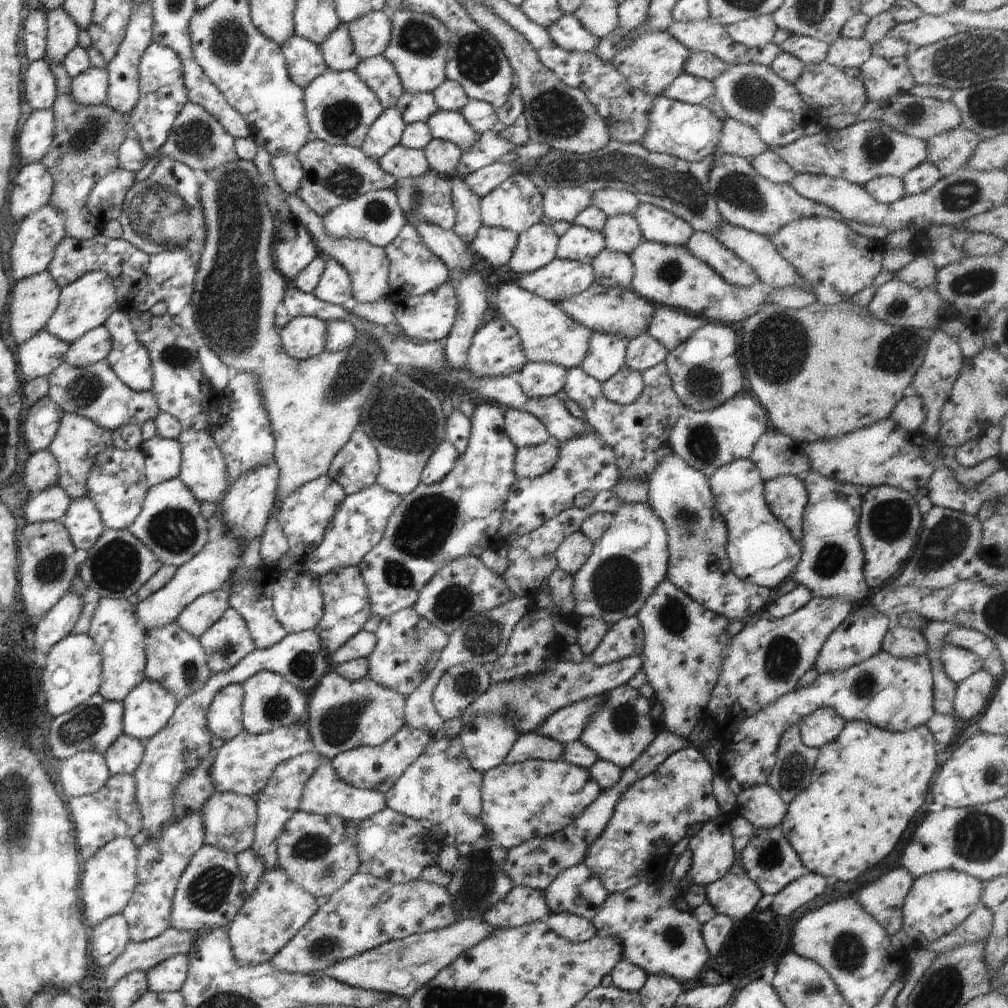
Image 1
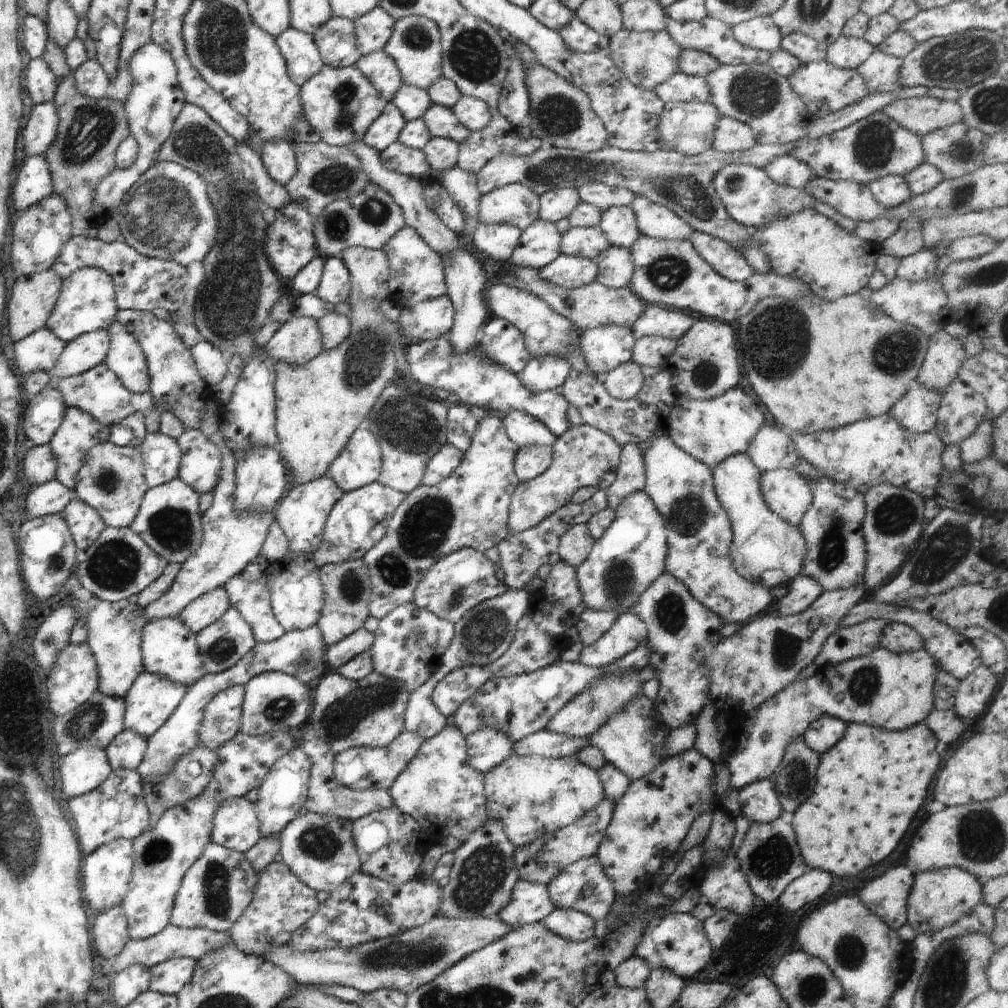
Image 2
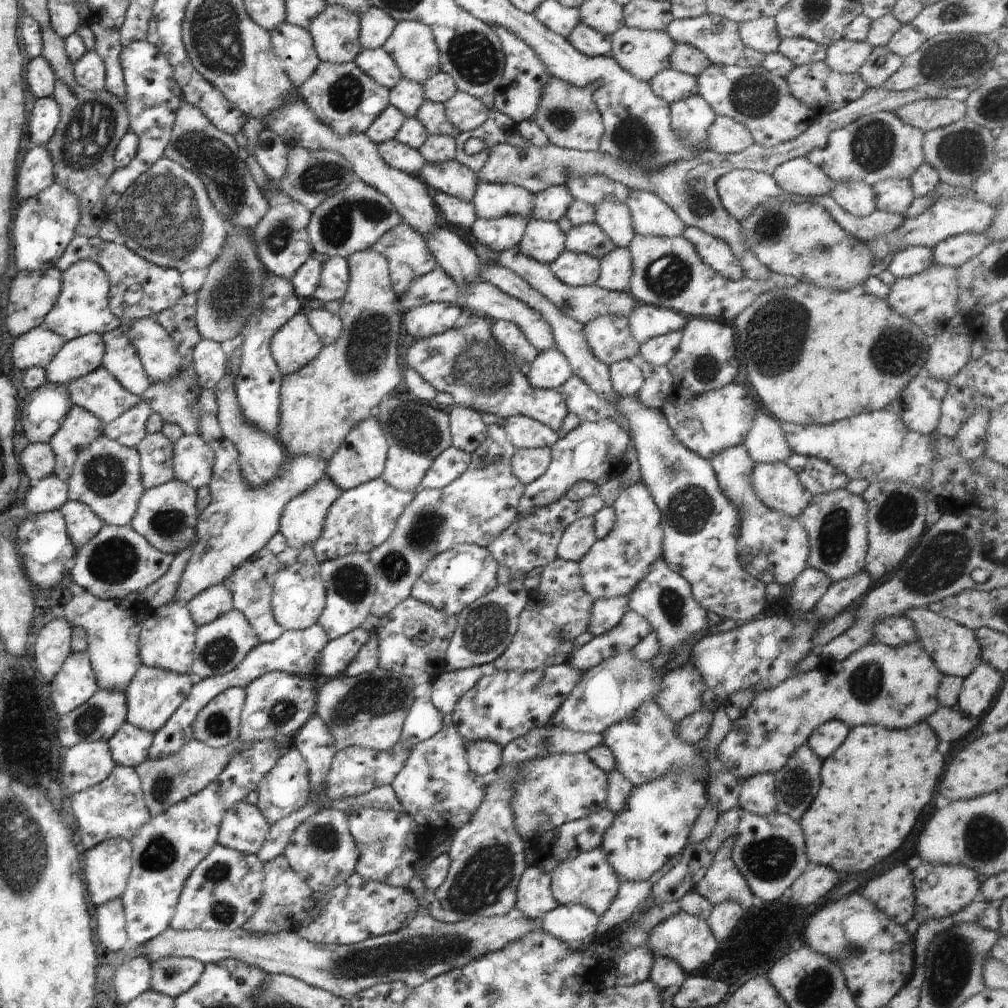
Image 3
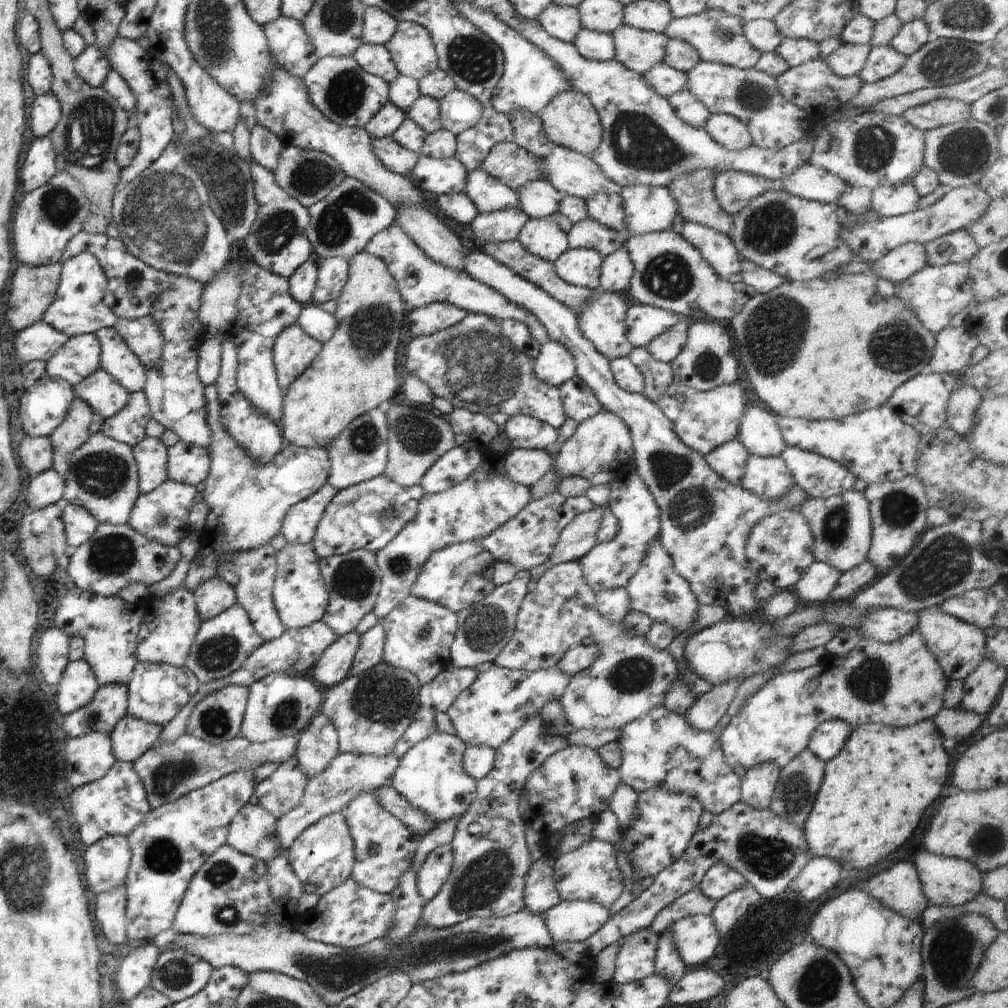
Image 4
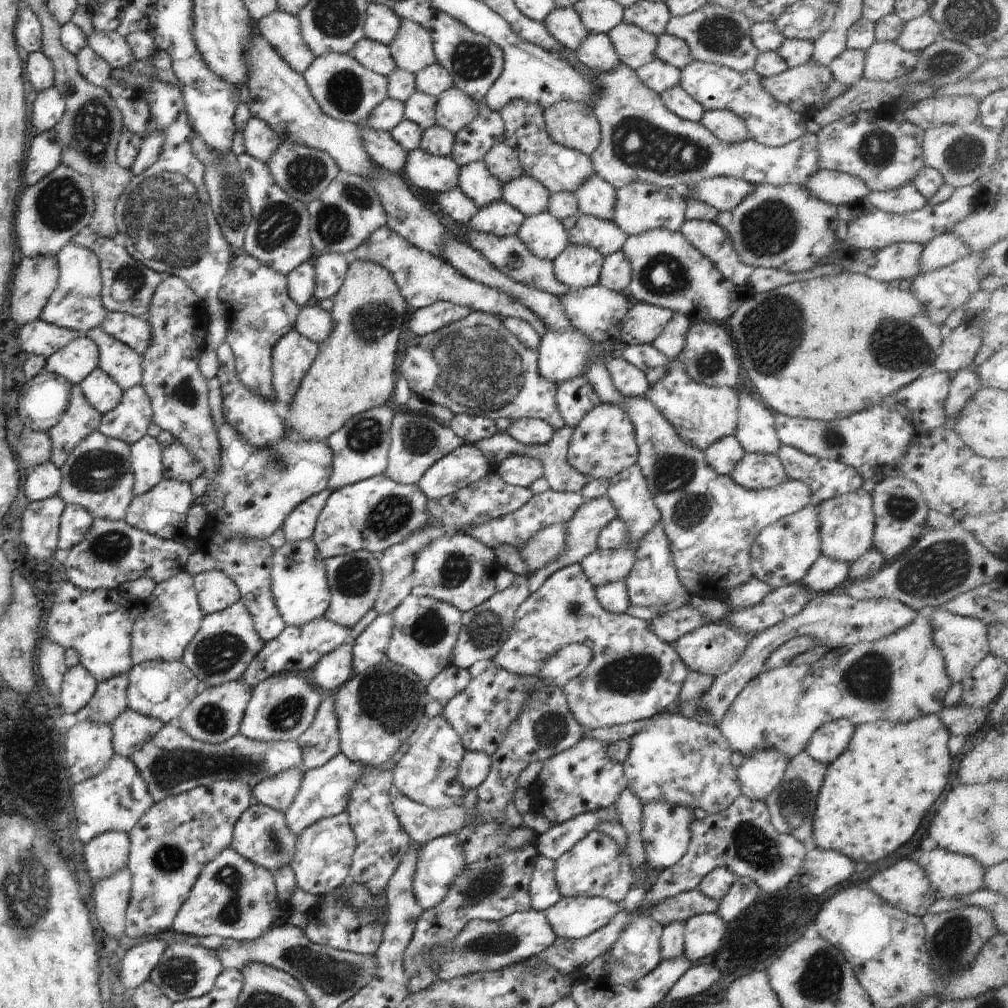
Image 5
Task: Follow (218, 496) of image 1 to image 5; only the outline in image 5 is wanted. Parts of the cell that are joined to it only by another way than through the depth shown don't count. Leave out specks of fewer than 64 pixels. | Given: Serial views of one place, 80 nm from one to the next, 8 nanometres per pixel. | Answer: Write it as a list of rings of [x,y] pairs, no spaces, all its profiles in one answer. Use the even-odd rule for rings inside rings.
[[[177,441],[162,450],[162,468],[165,479],[173,479],[190,485],[198,476],[204,476],[204,468],[192,458],[188,448]]]

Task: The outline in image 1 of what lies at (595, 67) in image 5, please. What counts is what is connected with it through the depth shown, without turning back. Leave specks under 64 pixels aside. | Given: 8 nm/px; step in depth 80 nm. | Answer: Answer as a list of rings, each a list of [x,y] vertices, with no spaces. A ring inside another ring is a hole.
[[[573,14],[562,15],[545,29],[552,42],[568,52],[585,53],[598,44],[599,38],[587,31]]]

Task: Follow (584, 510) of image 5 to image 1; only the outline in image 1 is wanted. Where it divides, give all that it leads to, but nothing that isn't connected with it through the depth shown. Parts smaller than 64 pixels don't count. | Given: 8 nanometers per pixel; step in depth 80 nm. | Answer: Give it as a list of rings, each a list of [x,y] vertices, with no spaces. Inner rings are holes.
[[[582,532],[569,534],[555,552],[557,568],[565,573],[576,574],[588,560],[593,542]]]

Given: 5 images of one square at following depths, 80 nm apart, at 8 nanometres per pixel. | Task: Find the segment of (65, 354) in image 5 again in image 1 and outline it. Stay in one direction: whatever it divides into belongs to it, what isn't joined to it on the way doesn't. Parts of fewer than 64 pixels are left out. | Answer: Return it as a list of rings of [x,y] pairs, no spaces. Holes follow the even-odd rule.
[[[106,325],[89,330],[84,336],[69,344],[66,362],[75,367],[98,362],[108,356],[112,346],[110,331]]]

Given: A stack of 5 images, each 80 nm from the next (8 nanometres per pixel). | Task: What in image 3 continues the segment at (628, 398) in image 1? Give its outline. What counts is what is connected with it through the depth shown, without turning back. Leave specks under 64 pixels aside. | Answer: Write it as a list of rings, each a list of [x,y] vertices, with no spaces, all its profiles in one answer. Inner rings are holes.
[[[628,359],[609,366],[611,385],[621,397],[634,397],[644,384],[643,368]]]

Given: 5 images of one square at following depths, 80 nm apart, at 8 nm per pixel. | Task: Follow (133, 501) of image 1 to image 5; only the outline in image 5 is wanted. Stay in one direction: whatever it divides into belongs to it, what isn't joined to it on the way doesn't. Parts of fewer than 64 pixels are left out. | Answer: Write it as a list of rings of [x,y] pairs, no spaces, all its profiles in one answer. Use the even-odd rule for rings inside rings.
[[[99,431],[92,432],[68,454],[66,462],[59,470],[62,484],[58,497],[67,506],[82,506],[93,518],[124,520],[126,510],[132,498],[135,498],[132,494],[134,476],[130,464],[130,445],[106,437]]]

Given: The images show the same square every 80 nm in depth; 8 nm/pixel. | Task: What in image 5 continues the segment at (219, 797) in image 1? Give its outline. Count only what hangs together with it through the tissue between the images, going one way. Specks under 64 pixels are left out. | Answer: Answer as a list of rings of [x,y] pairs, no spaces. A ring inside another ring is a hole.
[[[258,804],[250,805],[240,815],[240,818],[237,818],[229,847],[250,862],[255,862],[258,866],[273,872],[273,870],[289,864],[295,851],[296,839],[297,836],[288,830],[284,813]]]

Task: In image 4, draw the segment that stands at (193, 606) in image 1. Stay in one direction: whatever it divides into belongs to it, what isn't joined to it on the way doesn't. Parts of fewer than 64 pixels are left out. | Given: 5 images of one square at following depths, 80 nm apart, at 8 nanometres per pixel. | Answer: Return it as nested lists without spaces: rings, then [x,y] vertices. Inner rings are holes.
[[[220,576],[200,583],[193,595],[197,613],[203,622],[214,618],[237,603],[235,590]]]

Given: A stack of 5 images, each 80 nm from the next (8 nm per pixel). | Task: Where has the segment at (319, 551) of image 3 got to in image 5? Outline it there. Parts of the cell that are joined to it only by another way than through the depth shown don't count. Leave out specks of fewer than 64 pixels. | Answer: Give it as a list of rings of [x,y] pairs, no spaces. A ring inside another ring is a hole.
[[[380,474],[357,484],[334,490],[328,496],[326,505],[318,516],[311,540],[325,560],[362,550],[366,550],[372,555],[379,557],[390,546],[400,544],[410,534],[416,534],[418,530],[428,526],[428,520],[430,520],[430,516],[428,516],[428,502],[429,499],[420,492],[418,485],[402,485],[393,482],[384,474]]]

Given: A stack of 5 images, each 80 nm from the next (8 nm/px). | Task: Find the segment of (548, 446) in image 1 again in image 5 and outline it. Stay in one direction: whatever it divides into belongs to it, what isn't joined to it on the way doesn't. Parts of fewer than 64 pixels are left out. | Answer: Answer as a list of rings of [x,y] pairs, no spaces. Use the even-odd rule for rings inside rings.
[[[512,455],[493,466],[496,474],[508,485],[530,487],[544,477],[542,464],[536,458]]]

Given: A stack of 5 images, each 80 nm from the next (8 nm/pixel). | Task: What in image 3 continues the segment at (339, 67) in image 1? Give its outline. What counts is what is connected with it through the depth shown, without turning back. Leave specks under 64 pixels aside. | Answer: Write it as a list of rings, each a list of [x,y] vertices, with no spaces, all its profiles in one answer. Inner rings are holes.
[[[327,3],[325,10],[313,19],[308,28],[318,58],[329,63],[352,63],[362,50],[359,41],[359,22],[359,16],[349,13],[343,6]]]

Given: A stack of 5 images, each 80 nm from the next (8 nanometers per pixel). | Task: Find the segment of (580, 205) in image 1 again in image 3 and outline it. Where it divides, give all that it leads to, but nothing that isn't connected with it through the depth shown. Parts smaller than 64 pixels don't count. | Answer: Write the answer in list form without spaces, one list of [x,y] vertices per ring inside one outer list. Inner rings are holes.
[[[566,186],[548,187],[535,193],[533,218],[557,223],[566,214],[568,207],[574,200]]]

